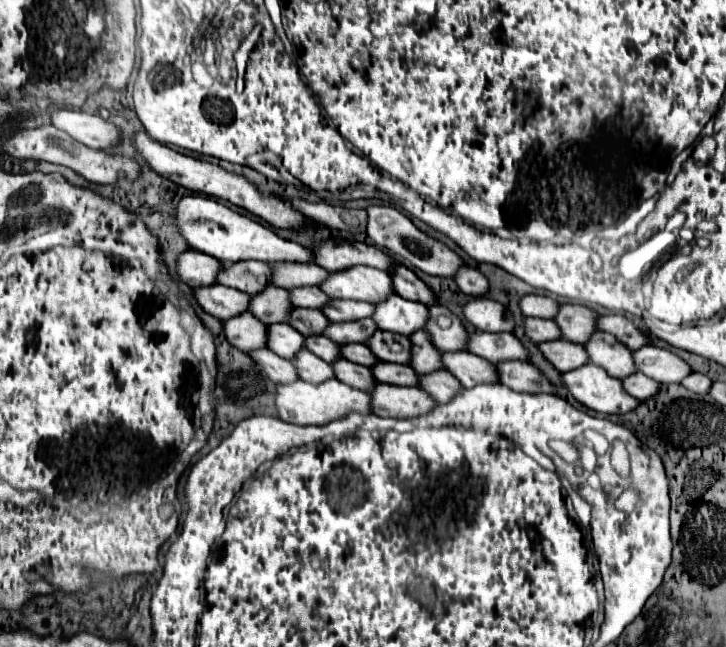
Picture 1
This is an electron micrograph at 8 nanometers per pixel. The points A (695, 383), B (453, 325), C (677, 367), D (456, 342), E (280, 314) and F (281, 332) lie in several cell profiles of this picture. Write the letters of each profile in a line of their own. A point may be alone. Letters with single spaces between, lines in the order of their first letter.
A
B D
C
E
F

